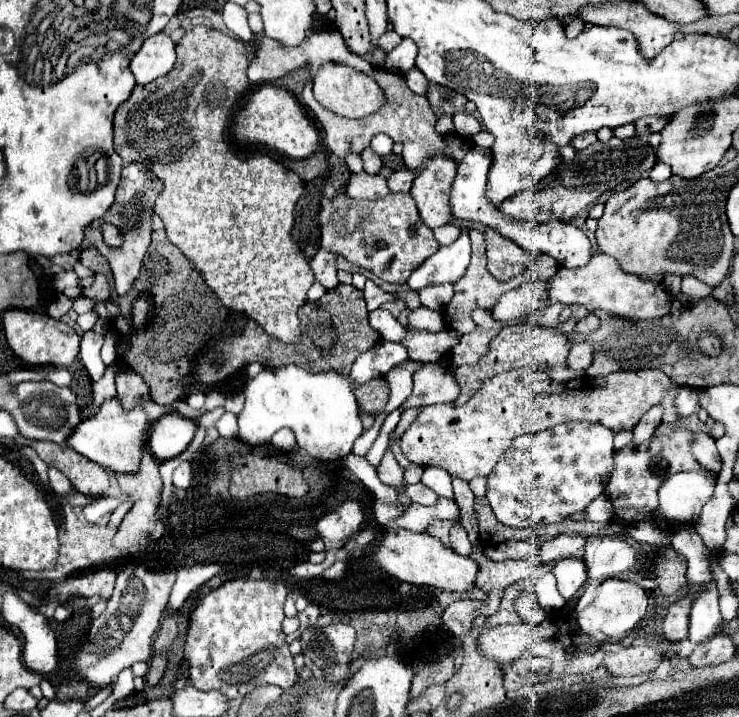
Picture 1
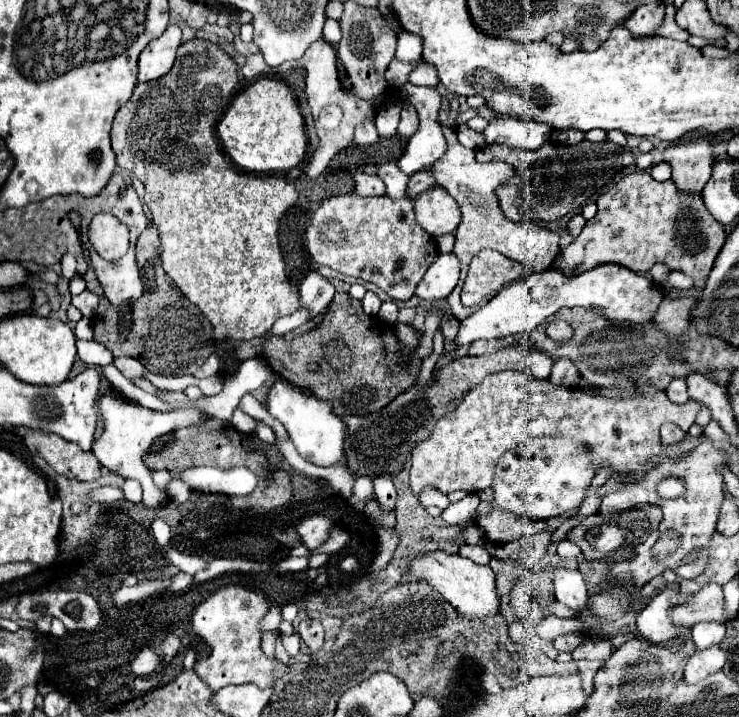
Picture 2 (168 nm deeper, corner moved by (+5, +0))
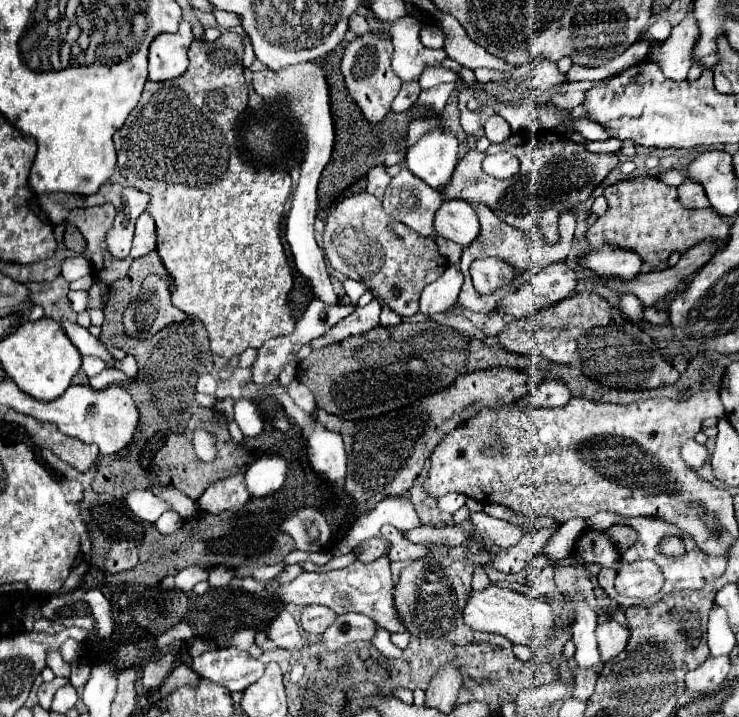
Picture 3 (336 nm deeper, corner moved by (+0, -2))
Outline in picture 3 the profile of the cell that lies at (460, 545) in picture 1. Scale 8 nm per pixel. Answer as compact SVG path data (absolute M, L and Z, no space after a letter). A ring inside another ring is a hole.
M479 565L479 567L475 569L475 575L473 575L473 589L475 589L475 591L481 591L481 589L485 589L485 587L489 587L489 585L491 585L491 581L489 581L487 573L483 571L483 567Z

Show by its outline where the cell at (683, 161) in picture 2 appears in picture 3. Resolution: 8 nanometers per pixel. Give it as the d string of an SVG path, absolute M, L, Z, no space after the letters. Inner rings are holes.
M685 181L677 189L679 189L679 201L683 203L683 207L687 207L687 209L703 209L703 207L707 209L709 207L707 195L699 183Z

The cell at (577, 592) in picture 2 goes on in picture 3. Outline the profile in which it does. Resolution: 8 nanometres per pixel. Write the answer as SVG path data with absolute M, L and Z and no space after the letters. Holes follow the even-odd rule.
M579 605L575 609L575 621L573 621L573 643L575 643L575 661L581 669L601 667L595 627L597 627L597 613L587 605Z

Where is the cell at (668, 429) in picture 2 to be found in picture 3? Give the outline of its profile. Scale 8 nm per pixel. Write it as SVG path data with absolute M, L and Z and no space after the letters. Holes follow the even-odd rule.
M689 439L689 441L683 445L683 449L681 449L681 457L683 457L693 469L699 469L699 467L703 467L703 463L707 461L707 449L705 449L705 445L699 445L697 441Z

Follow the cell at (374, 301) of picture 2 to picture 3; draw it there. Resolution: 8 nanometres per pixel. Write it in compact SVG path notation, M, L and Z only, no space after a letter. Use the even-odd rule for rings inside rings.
M373 299L369 305L365 307L357 307L357 311L349 317L345 317L343 321L339 321L337 325L333 325L327 333L323 333L321 337L309 341L309 347L313 351L323 349L327 345L333 345L337 341L343 341L349 335L361 335L367 333L375 327L379 327L379 315L381 315L381 305L377 299Z

